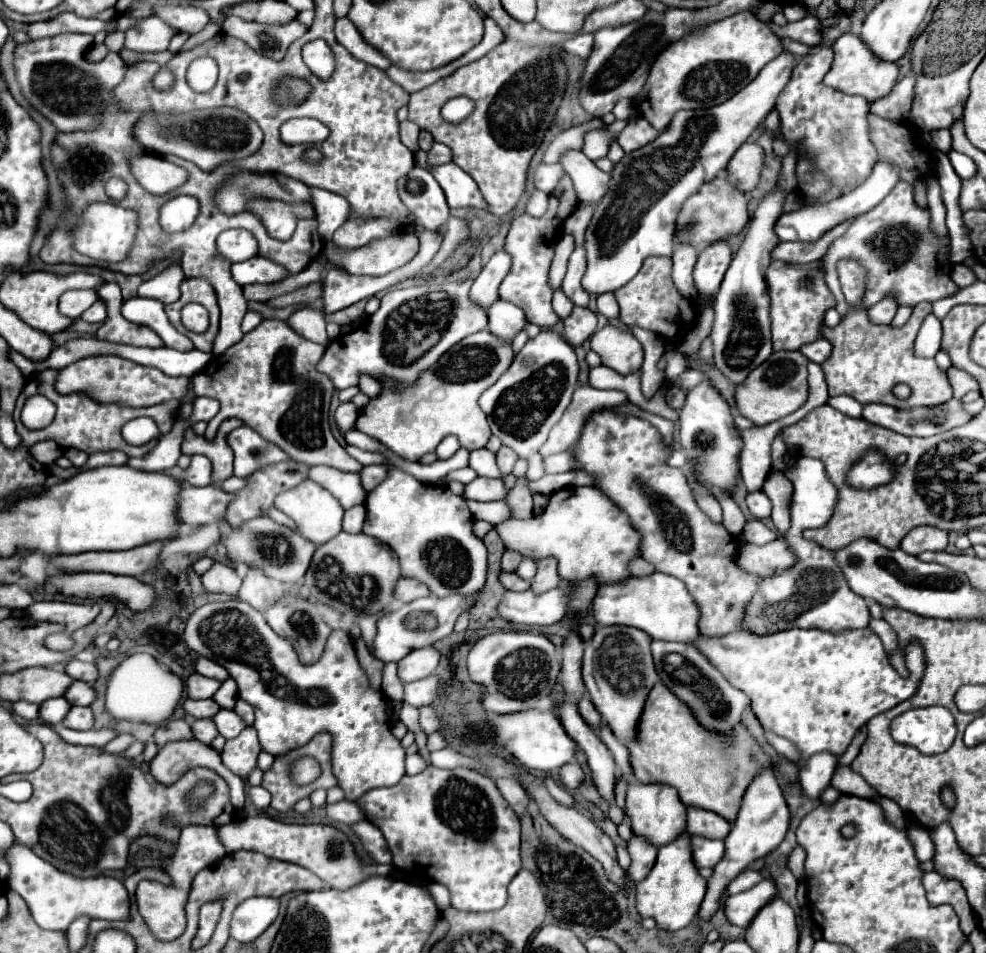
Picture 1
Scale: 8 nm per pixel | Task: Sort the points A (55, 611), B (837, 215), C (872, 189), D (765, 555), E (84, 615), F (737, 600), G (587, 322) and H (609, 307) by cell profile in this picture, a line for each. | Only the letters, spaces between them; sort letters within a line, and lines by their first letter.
A E
B C
D
F
G
H

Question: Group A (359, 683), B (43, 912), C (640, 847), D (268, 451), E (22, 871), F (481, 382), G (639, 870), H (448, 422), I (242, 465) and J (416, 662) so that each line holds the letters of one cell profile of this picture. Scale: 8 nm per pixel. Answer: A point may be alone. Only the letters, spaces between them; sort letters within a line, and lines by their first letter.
A
B E
C G
D I
F H
J

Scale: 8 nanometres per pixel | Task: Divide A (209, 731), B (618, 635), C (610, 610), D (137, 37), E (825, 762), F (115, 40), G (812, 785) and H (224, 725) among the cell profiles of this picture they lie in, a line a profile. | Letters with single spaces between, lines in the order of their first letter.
A
B
C
D
E G
F
H

